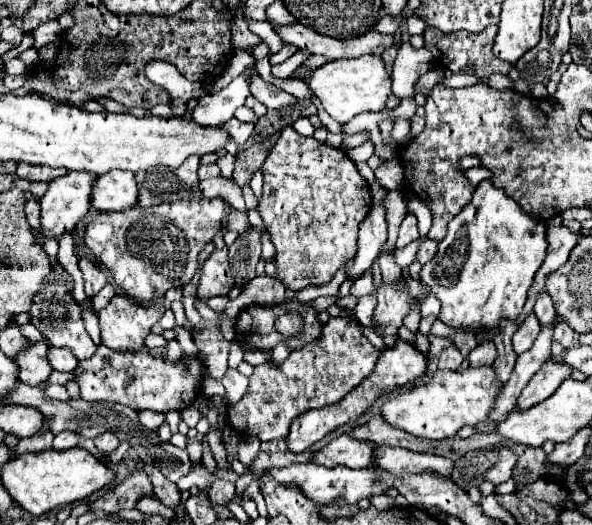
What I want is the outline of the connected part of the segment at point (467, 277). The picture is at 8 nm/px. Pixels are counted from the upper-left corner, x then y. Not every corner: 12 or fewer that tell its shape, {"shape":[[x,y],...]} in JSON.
{"shape":[[490,180],[420,278],[448,326],[516,318],[544,220]]}

